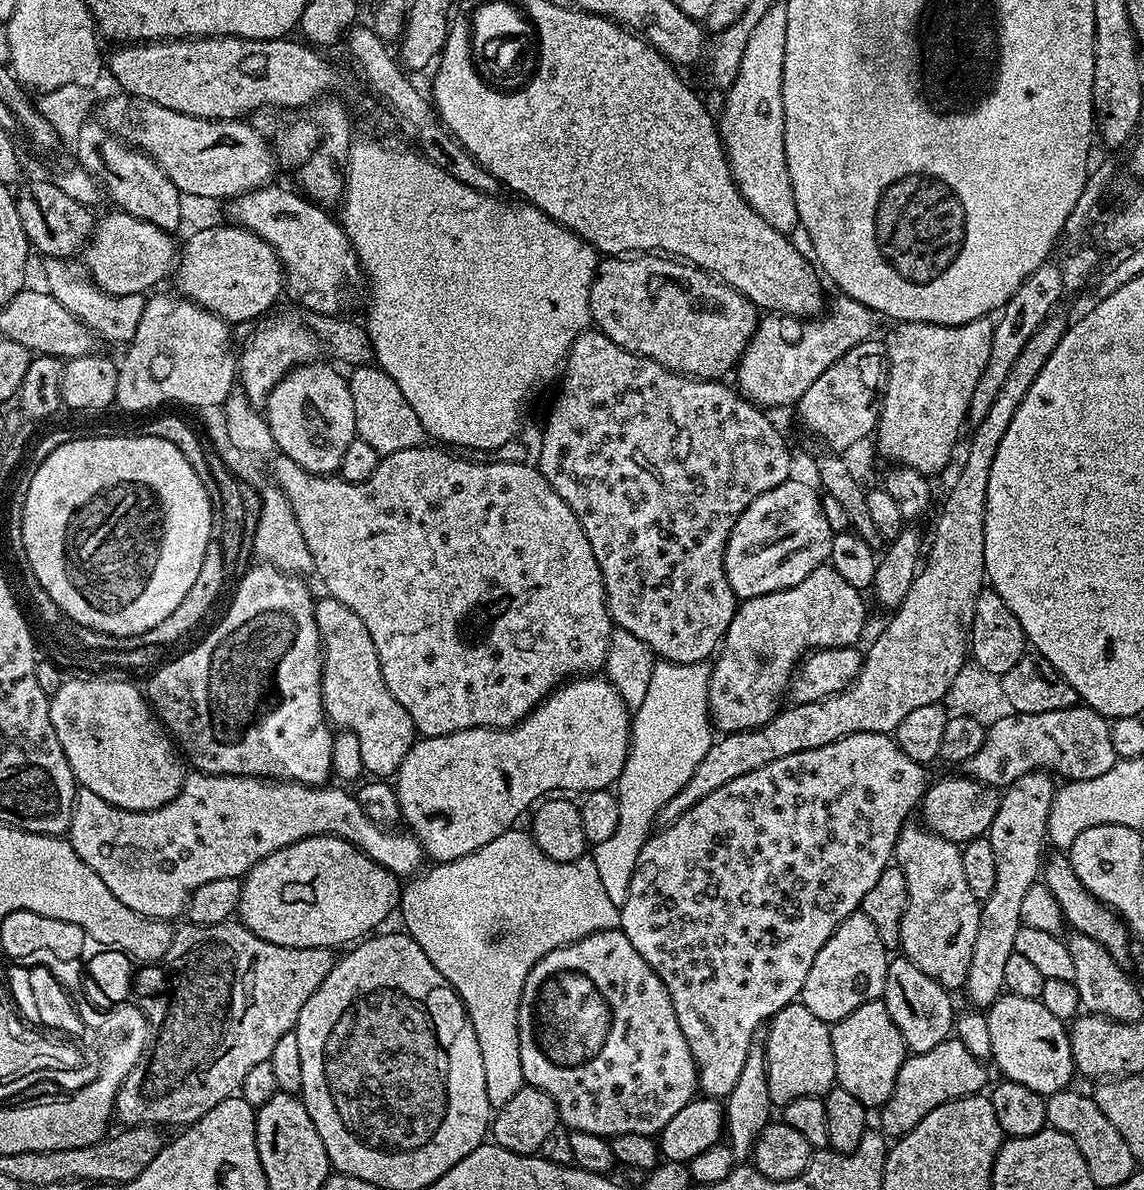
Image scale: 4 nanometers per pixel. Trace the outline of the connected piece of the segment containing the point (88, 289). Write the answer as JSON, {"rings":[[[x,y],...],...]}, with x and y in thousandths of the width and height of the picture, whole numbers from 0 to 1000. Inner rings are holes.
{"rings":[[[41,216],[38,221],[40,244],[50,250],[58,261],[61,261],[88,285],[93,284],[98,287],[107,287],[107,289],[115,287],[124,267],[124,261],[127,259],[128,250],[125,246],[97,248],[81,238],[74,228],[68,224],[67,226],[61,223],[63,221],[53,216]]]}

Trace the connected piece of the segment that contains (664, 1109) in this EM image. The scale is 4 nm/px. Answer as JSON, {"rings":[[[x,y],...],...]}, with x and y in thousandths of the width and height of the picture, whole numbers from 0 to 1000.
{"rings":[[[534,780],[529,783],[520,783],[501,793],[493,793],[490,797],[481,798],[463,815],[460,822],[460,829],[456,829],[456,839],[453,845],[453,876],[456,889],[456,903],[459,912],[474,916],[484,923],[486,932],[490,937],[490,945],[494,949],[512,953],[523,953],[534,956],[540,953],[565,953],[573,955],[609,920],[608,893],[603,886],[603,879],[600,876],[600,869],[596,869],[596,862],[593,862],[593,852],[589,852],[589,845],[586,842],[586,835],[582,829],[568,815],[565,805],[554,798],[551,788],[541,780]]]}

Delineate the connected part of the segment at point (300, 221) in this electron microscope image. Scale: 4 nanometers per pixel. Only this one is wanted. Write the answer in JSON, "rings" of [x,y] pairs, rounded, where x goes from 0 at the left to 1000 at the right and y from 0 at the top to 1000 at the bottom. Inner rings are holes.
{"rings":[[[238,157],[224,158],[220,161],[212,161],[211,165],[202,166],[198,171],[200,182],[198,184],[204,189],[226,197],[226,200],[232,202],[241,211],[241,216],[248,223],[250,249],[257,255],[263,255],[269,264],[293,266],[298,261],[296,259],[301,259],[307,254],[307,245],[310,244],[311,238],[314,235],[316,238],[315,216],[308,209],[308,205],[301,195],[301,189],[293,181],[286,182],[283,179],[286,177],[280,171],[262,163],[258,165],[252,158]]]}

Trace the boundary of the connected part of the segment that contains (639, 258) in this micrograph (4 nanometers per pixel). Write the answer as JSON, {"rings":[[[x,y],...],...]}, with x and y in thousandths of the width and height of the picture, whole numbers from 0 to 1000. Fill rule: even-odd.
{"rings":[[[552,213],[548,217],[545,215],[533,215],[525,218],[521,223],[521,232],[516,240],[516,264],[517,265],[517,272],[526,281],[530,281],[530,284],[533,284],[533,287],[537,287],[554,297],[568,301],[572,304],[575,304],[579,308],[586,310],[587,313],[593,313],[610,319],[624,320],[633,318],[635,313],[637,315],[643,307],[647,305],[647,299],[652,294],[655,284],[661,280],[663,271],[663,260],[661,256],[656,255],[648,245],[642,244],[637,239],[634,239],[632,235],[622,232],[621,229],[615,229],[603,221],[594,217],[585,217],[580,213]]]}

